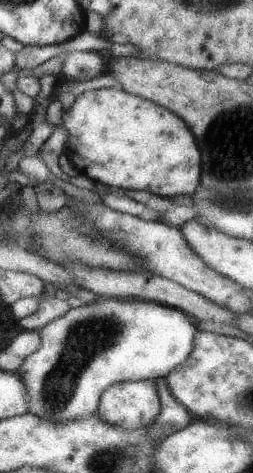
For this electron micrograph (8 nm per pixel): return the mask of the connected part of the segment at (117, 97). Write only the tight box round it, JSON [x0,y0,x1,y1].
[58,88,201,200]

